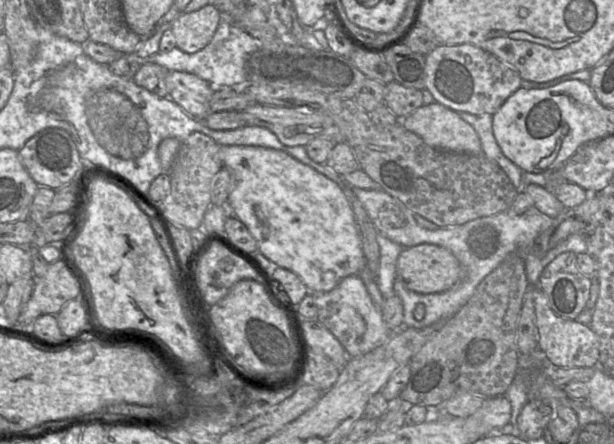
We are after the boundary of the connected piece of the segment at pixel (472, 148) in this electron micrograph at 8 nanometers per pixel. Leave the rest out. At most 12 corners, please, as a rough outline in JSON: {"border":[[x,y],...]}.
{"border":[[440,103],[401,123],[434,148],[482,154],[473,127]]}

